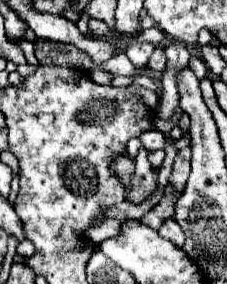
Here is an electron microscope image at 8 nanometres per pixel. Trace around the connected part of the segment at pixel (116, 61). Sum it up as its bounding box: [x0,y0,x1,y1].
[100,52,150,78]

